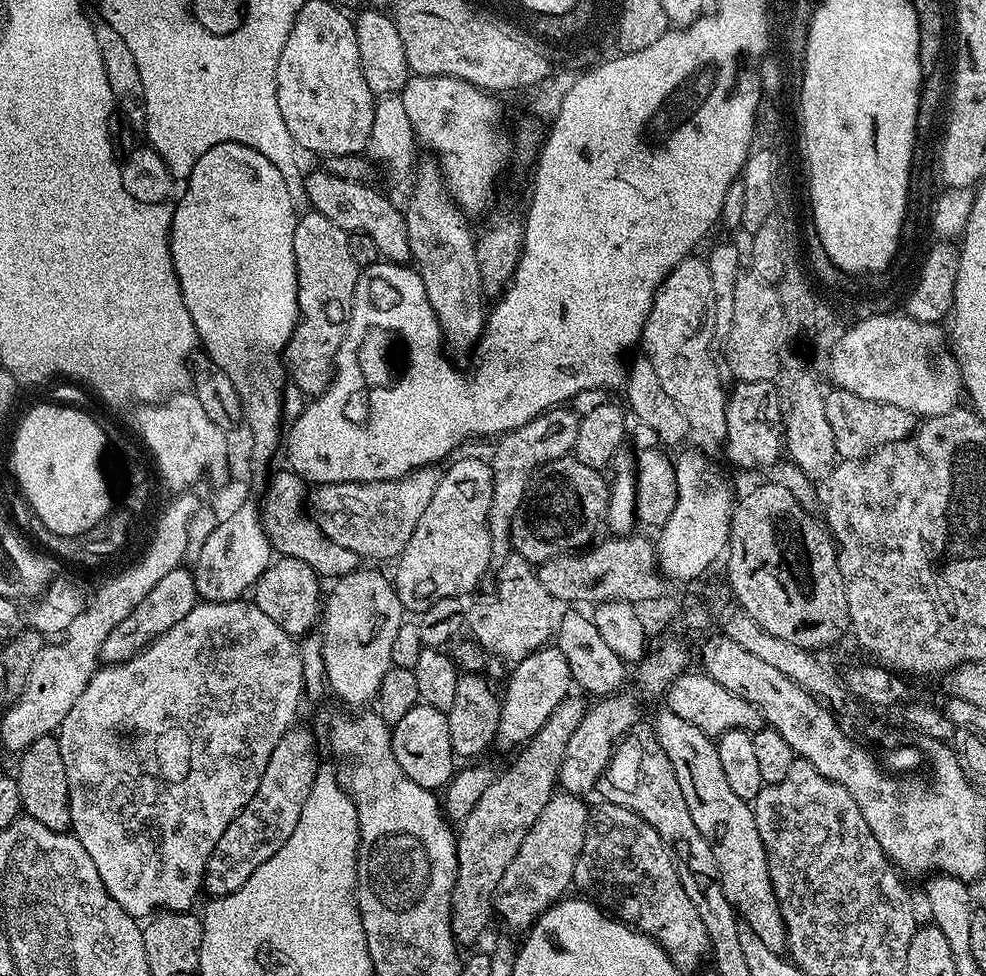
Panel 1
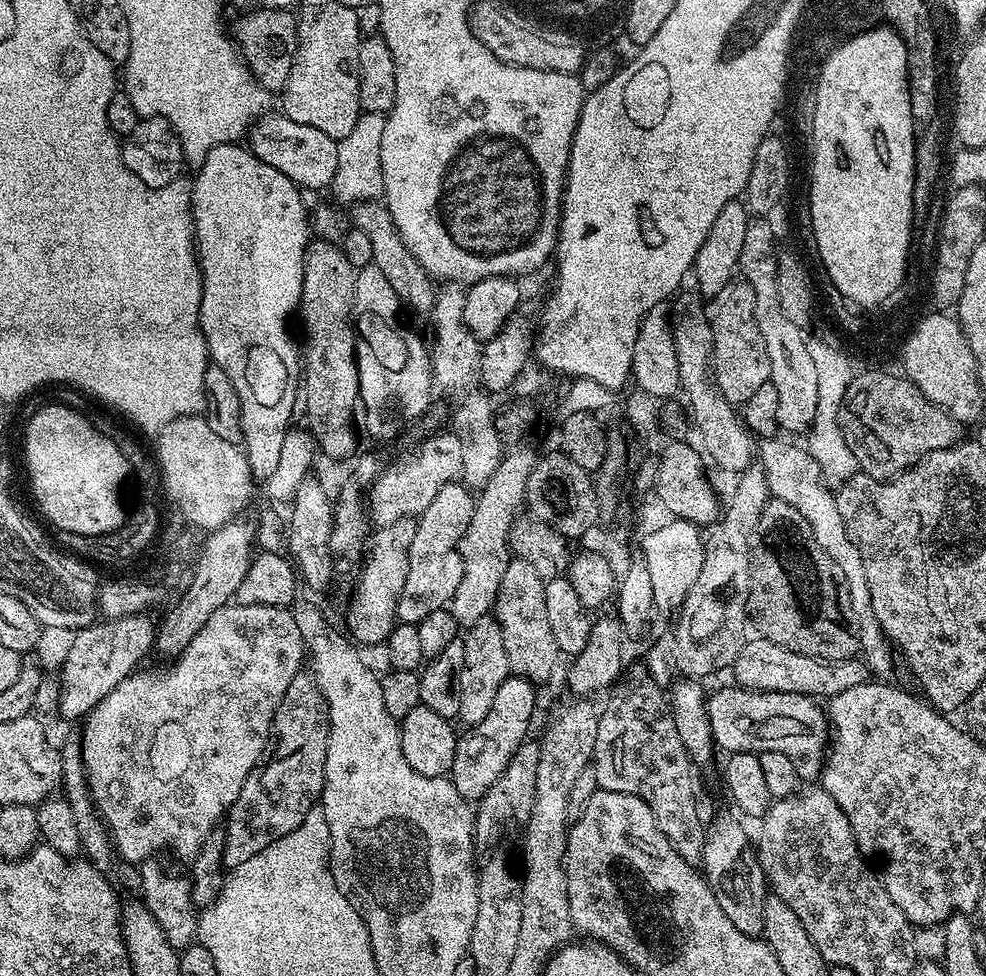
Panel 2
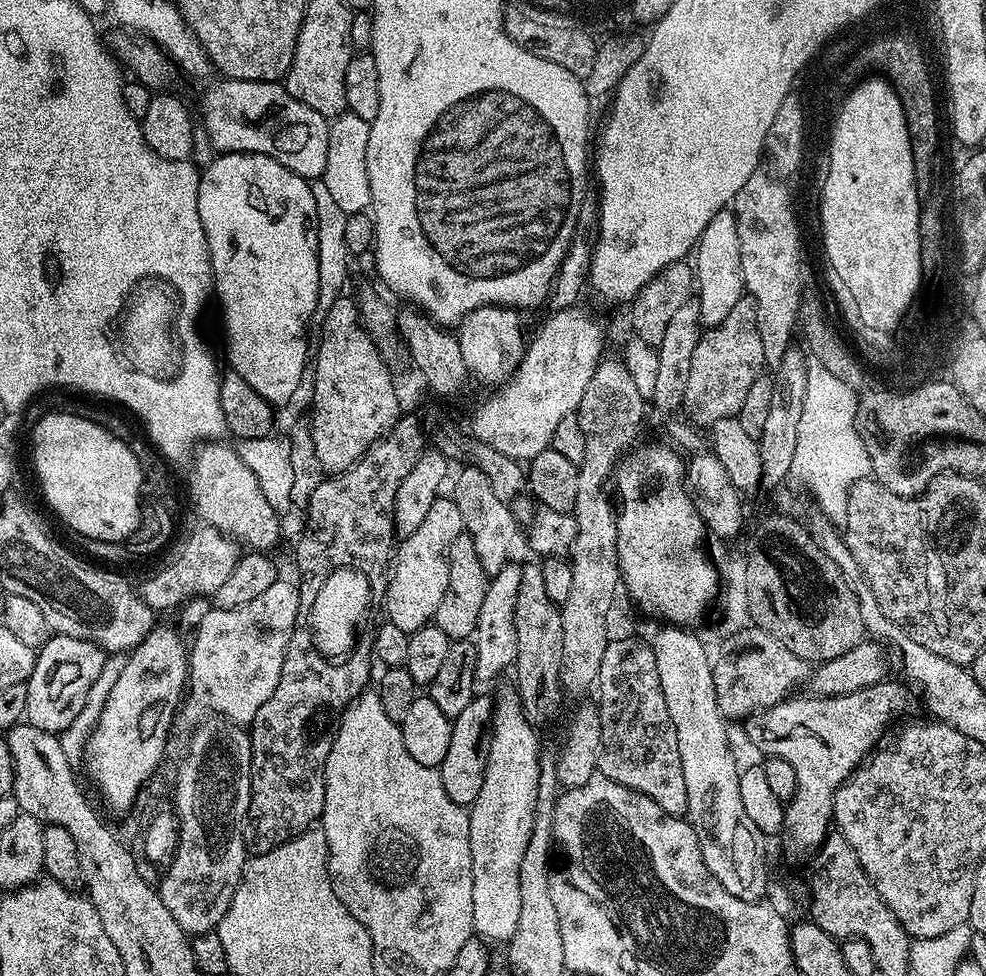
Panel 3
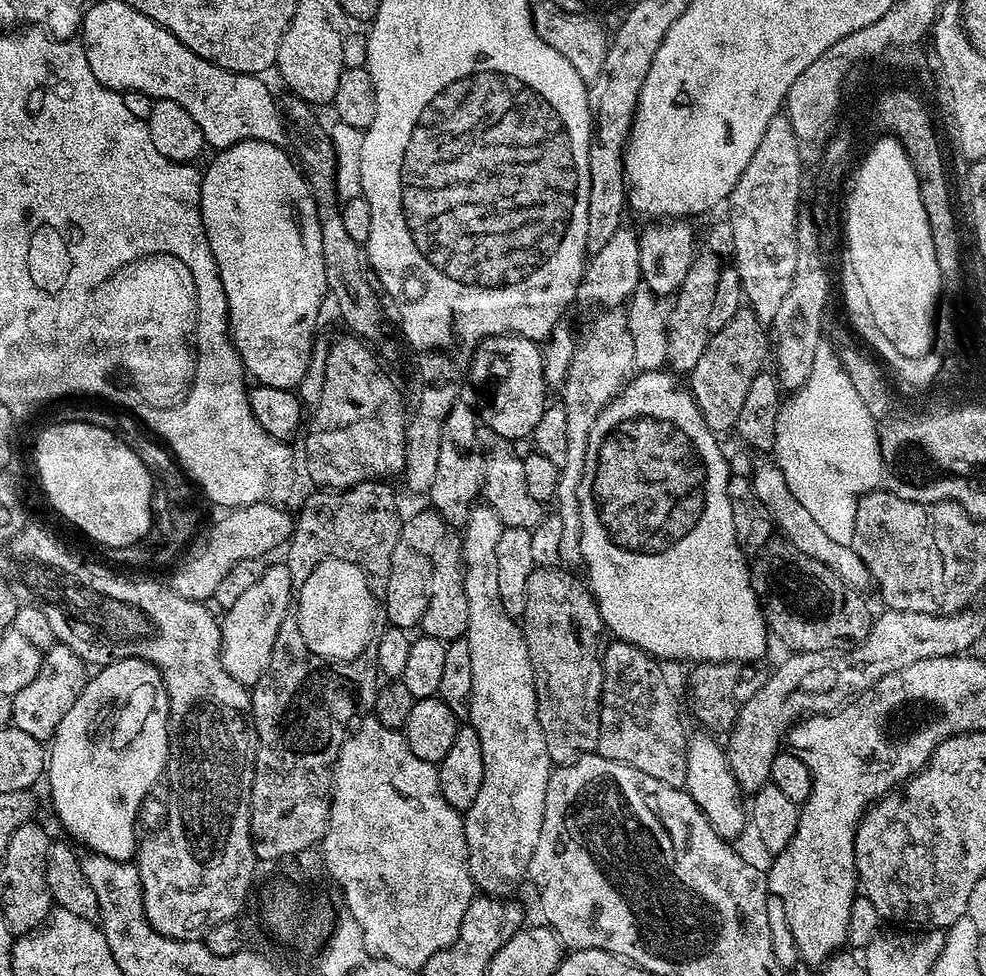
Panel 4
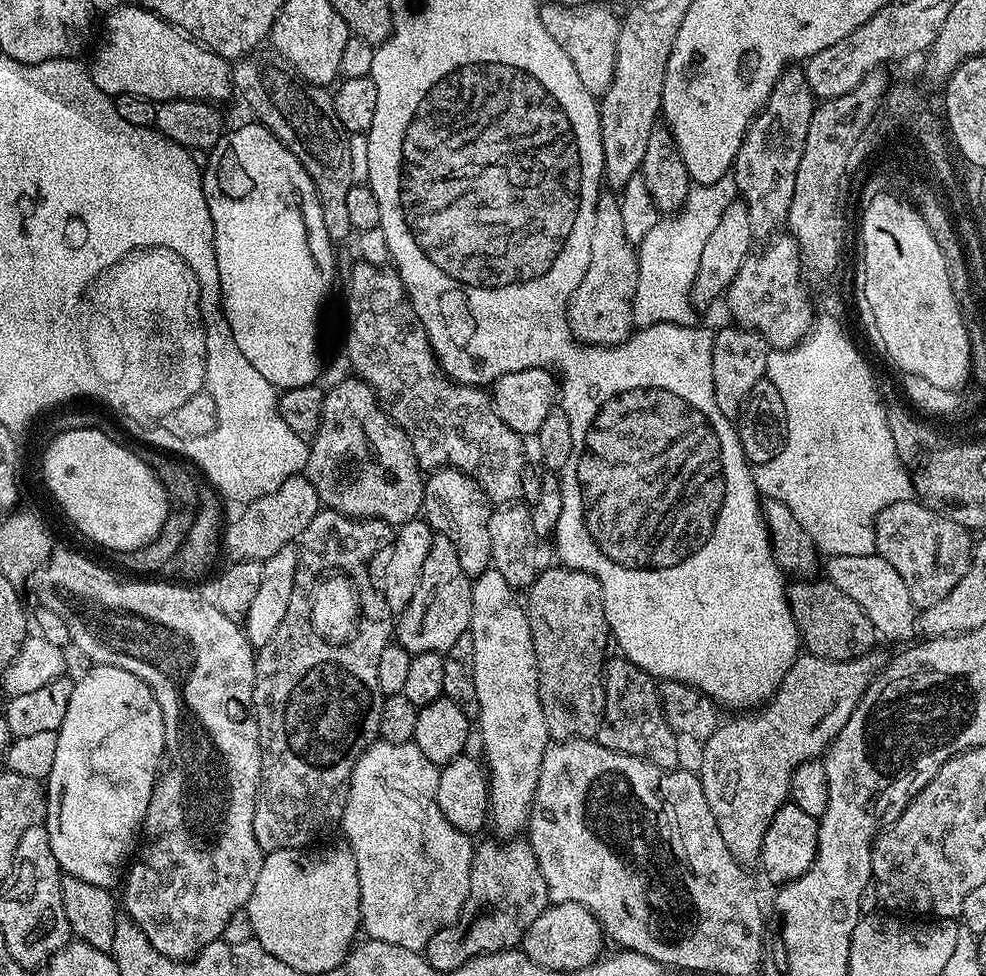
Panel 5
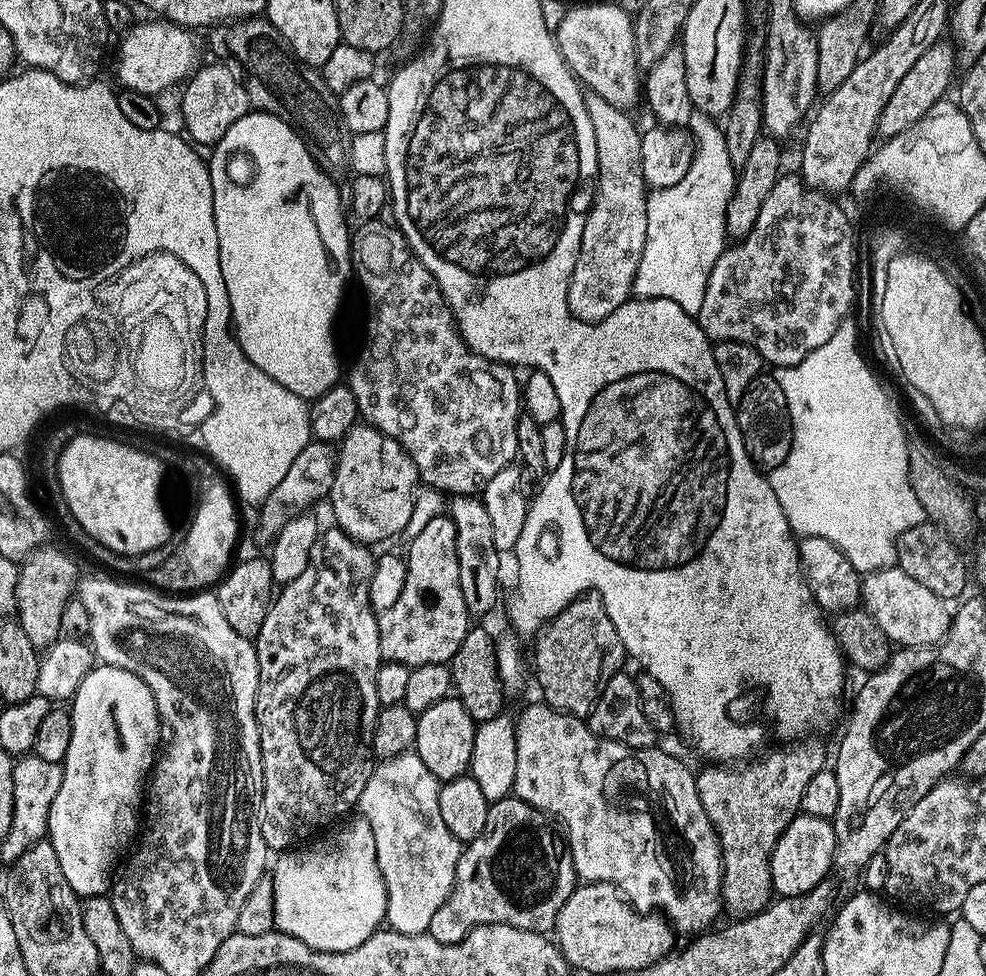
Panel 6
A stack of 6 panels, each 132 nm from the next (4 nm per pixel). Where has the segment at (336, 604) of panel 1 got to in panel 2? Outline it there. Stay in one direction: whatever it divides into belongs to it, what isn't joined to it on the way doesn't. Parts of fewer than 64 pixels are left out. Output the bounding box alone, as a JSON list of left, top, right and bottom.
[346,519,416,645]

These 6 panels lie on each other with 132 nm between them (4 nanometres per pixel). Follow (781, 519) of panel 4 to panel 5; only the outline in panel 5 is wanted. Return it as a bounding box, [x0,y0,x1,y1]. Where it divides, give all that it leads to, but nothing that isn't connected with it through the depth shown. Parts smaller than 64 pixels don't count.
[822,554,918,640]

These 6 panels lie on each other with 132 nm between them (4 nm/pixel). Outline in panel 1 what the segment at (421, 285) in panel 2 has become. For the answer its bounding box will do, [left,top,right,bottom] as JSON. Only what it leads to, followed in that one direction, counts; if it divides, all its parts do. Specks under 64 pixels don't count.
[304,170,412,265]

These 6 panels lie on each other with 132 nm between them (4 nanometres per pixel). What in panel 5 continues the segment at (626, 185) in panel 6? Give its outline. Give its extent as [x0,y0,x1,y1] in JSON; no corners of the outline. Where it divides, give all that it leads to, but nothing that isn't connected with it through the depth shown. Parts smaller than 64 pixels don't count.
[568,194,640,346]

